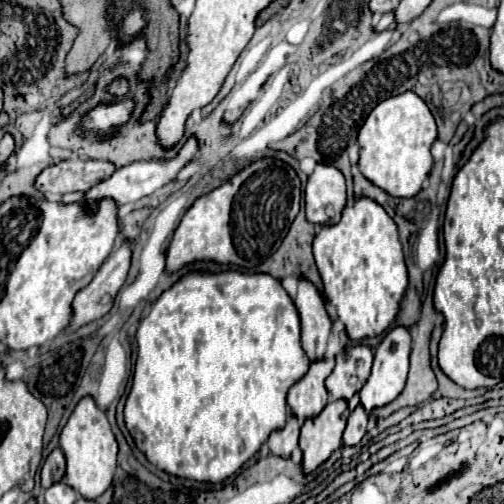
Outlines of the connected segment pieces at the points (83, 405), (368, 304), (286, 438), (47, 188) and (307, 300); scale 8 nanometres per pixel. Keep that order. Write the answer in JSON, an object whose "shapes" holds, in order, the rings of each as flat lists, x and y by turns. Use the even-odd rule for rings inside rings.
{"shapes":[[[85,396,75,406,73,414,69,416,65,428,59,434,59,446,67,460,67,472,65,482,75,488,83,498,95,500,101,496,115,474,115,458,117,458,117,440,111,432,111,426,107,422,105,412,95,404,91,396]],[[367,196,355,198,353,206,347,204,343,208,341,220,337,224,319,226,313,240,313,254,323,280,323,292,329,304,337,310,339,320,345,324,347,336,351,340,361,340,367,336,381,334,393,322,399,310,399,300,403,298,403,292,407,288,407,268,405,268,403,248,399,242,397,224,393,224,385,208]],[[289,414,287,416,287,422,283,428,271,432,267,444,269,444,269,450,277,456,291,456,293,450,297,448,297,440,299,440,299,428,301,428,301,422,295,414]],[[63,160,43,168,33,186,41,194,65,194,85,192,99,180,109,178,115,172,111,162,101,160]],[[299,276,299,290,295,296,295,306,301,318,301,344,309,360,319,360,325,356,327,338,331,330,331,318,327,312,327,300,317,290,317,286]]]}

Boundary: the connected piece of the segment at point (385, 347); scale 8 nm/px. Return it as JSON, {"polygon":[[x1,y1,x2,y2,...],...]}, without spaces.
{"polygon":[[395,326,383,336,381,344,375,348,375,362,367,378,367,384,359,392,361,404,365,406,367,412,371,412,377,406,389,404,389,400,395,400,401,394,401,388,405,386,409,374,409,354,411,354,411,332,407,326]]}

